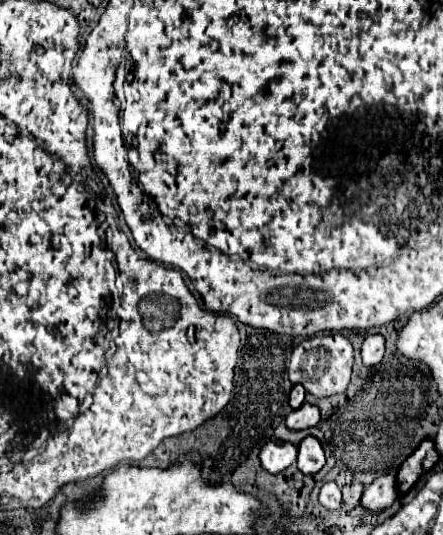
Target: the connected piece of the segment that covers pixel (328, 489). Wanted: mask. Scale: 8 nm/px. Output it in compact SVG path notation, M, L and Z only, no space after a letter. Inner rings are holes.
M325 483L321 487L321 493L319 493L319 503L325 509L329 509L329 511L339 509L339 505L341 505L341 491L339 491L339 487L335 483Z

